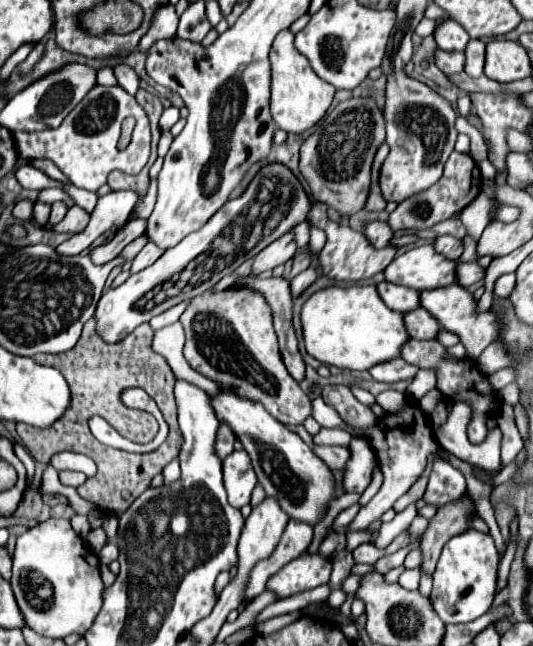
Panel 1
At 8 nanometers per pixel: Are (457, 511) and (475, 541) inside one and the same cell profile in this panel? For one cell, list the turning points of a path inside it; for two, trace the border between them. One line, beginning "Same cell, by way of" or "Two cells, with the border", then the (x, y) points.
Two cells, with the border (433, 575), (439, 563), (442, 548), (446, 545), (446, 542), (450, 538), (469, 529)

